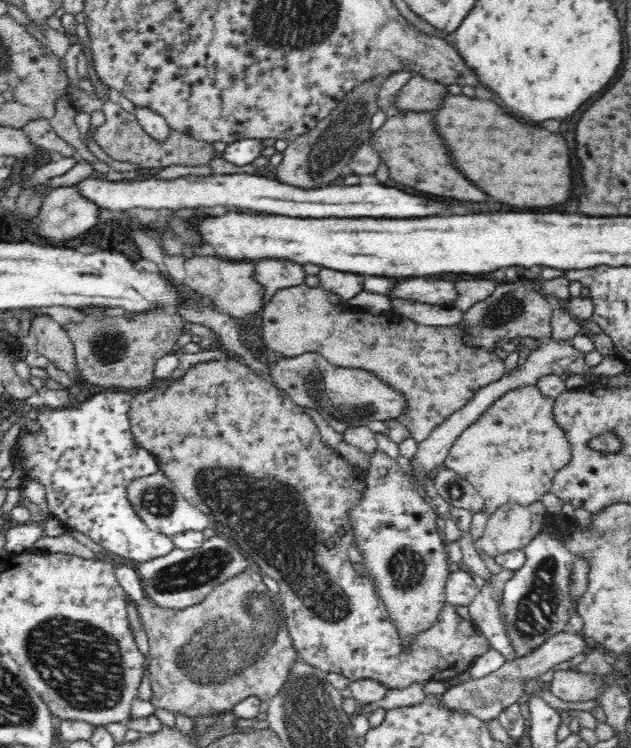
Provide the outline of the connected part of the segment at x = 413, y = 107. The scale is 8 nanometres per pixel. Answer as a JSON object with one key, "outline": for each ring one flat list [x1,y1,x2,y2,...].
{"outline":[[414,74,406,83,407,86,404,86,394,98,399,111,431,111,439,107,440,98,444,94,449,94,446,85,424,79,422,75]]}

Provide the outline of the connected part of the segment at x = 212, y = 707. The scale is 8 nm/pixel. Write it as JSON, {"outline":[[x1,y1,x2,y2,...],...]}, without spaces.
{"outline":[[252,564,246,568,246,572,230,578,222,586,216,586,199,604,189,605,188,608,182,609,163,608,162,605,156,604,154,600,144,597,139,606,136,605,136,608,148,637,148,688,152,689,150,702,155,709,165,708,174,715,180,713,192,718,196,716,208,716,208,714,214,714,215,712,232,711,233,706,236,706,240,700,244,700,248,696,256,696,261,701,269,701,271,698,274,698,275,694,278,694,283,684,287,682,288,675,292,672,292,668,294,668,296,662,300,662,299,653,294,647,293,640,285,624,284,610,282,610,283,603,280,594,271,593,268,590,263,584,263,575]]}

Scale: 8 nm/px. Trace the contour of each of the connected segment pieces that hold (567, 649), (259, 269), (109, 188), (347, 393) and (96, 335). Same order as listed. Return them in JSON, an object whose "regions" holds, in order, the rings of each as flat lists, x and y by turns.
{"regions":[[[563,631,556,633,530,654,523,657,508,658,501,667,485,677,473,678,468,682,451,686,442,695,442,701,446,707,462,709,464,713,476,716,476,719,482,721,488,722,498,719,503,712,502,710,510,704,516,704,522,698,522,690,524,690,526,682,530,682,530,680,535,682,537,678,540,678,544,672,548,672,556,664,570,661,577,654,585,653,589,644,590,641,580,631,576,631,575,634,564,633]],[[284,259,259,260,254,264,254,278,264,286,264,303,271,300,277,289,304,283,307,275,301,264]],[[236,173,229,175,209,175,206,178,196,178,196,174,188,175,188,178,178,178,178,180,172,180,172,182,158,182,158,180,148,180,146,182,134,182,134,178,132,182,124,182,124,184,120,184,120,182,108,182,108,180,100,180,100,178,88,178,88,180,84,180,84,182,80,182,76,188,73,190,80,191,80,195,84,196,84,198,88,199,89,202,92,202,99,207,106,208,106,210,130,210,130,208,154,208,154,210,160,210,160,208,168,208,170,210,185,210,185,209,193,209,193,208,204,208,204,207,215,207,218,205,222,205,228,208,236,208,238,210,250,209,252,212,258,213,275,213,280,216,292,216,292,217,360,217,360,216,370,216,370,217,412,217,412,218,424,218,424,216,434,216,434,214,440,214,442,210,448,210,452,204,446,204,446,202,442,202,442,200,434,200,434,198,422,198,422,196,412,196,412,194,406,194,406,192,402,192,402,190,398,190,398,188,388,188,388,186,376,186,376,182,374,181,374,186,366,186,366,180,363,180,360,184,352,185,352,186,342,186,330,184,329,186,322,186,317,189,304,189,300,187,293,187,288,184,281,183,276,179,270,179,268,177,264,177,261,175,250,175,247,173]],[[248,344,247,348,257,362,264,366,265,374,271,376,272,382,286,391,296,404,320,414,337,433,344,433,346,428,364,426,372,420,396,419,403,411,404,400,401,394,385,386,384,381,370,371,334,365,318,352,284,356,266,346]],[[93,305,92,308,82,310,82,322,70,322,64,327,73,344,73,362,76,370,80,370,82,378,86,378,94,384,102,386,124,386,124,388,146,388,152,383,155,362,162,356,173,352,172,346,176,344,178,337,182,334,185,320,182,315,170,312,162,305,156,305,149,309,142,309,142,314,136,314,136,320,128,322,124,316,106,316,108,305]]]}

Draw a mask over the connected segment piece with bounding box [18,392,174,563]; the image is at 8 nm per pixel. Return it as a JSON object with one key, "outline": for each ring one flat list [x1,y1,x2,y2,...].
{"outline":[[100,392,78,404,78,412,76,406,44,410,38,416,41,432,24,438,18,450,28,476,36,476,46,488,54,518,86,534,104,550,141,563,166,556,174,543,171,537,151,531,128,498,127,488,136,479,158,471,158,460,134,447,128,420,131,402,128,392]]}

